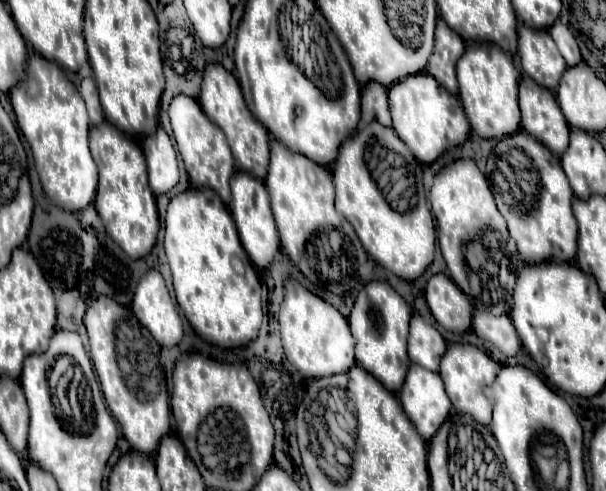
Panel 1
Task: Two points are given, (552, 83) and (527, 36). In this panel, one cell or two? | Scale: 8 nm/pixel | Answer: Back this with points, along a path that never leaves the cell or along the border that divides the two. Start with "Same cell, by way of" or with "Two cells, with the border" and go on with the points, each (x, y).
Same cell, by way of (539, 43)

